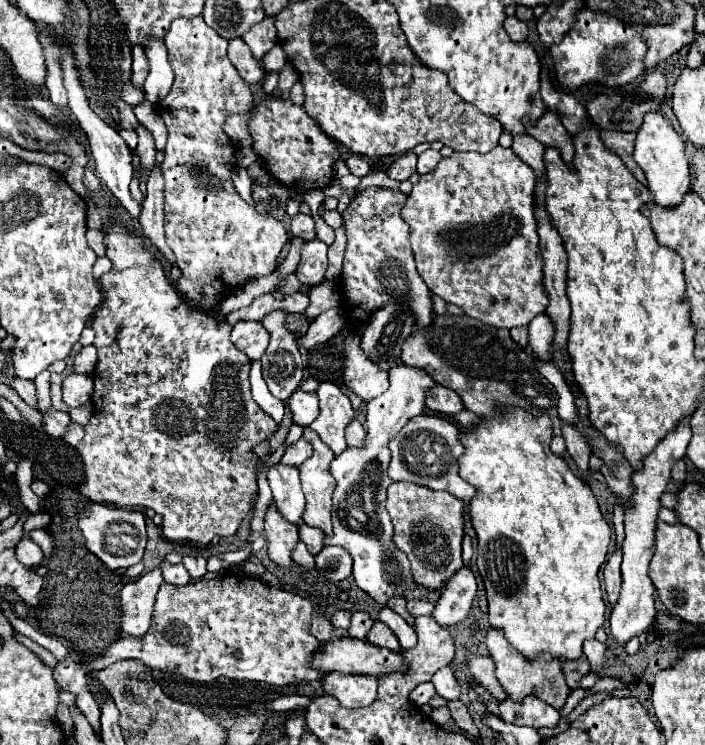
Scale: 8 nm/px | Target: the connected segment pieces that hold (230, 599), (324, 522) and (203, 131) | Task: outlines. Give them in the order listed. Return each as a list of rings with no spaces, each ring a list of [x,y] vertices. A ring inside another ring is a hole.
[[[225,575],[197,579],[183,587],[163,583],[145,637],[119,637],[105,655],[89,661],[59,659],[53,667],[53,677],[63,691],[77,695],[79,709],[95,729],[99,729],[101,711],[93,695],[87,693],[87,673],[123,659],[139,659],[151,669],[179,673],[197,683],[209,683],[217,677],[269,683],[275,687],[297,681],[323,681],[325,675],[311,669],[313,653],[323,647],[309,631],[311,613],[313,603],[309,599],[287,589],[269,587],[257,577]]]
[[[309,427],[303,431],[303,437],[307,437],[307,441],[313,445],[313,455],[303,465],[299,465],[305,493],[303,523],[319,527],[325,535],[331,535],[331,495],[335,489],[335,479],[329,473],[329,463],[333,461],[333,453]]]
[[[203,17],[175,19],[169,33],[165,35],[167,59],[173,67],[175,81],[171,93],[159,103],[159,113],[167,125],[169,139],[165,147],[165,159],[159,165],[165,177],[165,235],[167,245],[177,257],[177,267],[183,271],[177,281],[177,291],[185,301],[209,309],[217,305],[217,295],[229,292],[253,277],[269,275],[277,267],[277,257],[289,235],[281,221],[271,215],[257,213],[241,195],[235,191],[231,171],[237,161],[237,147],[223,131],[227,115],[249,111],[253,107],[253,93],[249,85],[235,73],[235,67],[227,59],[227,41],[211,27],[205,25]]]

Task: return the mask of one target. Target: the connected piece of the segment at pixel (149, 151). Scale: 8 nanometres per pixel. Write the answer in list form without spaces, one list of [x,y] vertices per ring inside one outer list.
[[[137,125],[135,127],[137,135],[139,135],[139,143],[137,143],[137,153],[141,157],[141,165],[147,167],[147,171],[151,171],[155,167],[155,145],[153,145],[153,135],[143,127]]]

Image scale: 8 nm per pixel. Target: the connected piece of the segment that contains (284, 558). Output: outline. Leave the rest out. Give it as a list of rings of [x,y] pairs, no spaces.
[[[273,501],[265,511],[265,537],[269,559],[273,559],[279,567],[289,567],[293,563],[291,549],[299,541],[299,533],[295,523],[283,519],[283,515],[275,509]]]

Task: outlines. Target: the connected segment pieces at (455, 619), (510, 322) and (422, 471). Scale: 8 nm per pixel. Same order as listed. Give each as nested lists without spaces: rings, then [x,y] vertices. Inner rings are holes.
[[[469,567],[459,569],[459,573],[455,573],[455,577],[451,577],[451,581],[447,583],[447,589],[443,589],[443,593],[439,595],[433,619],[443,627],[463,621],[471,609],[475,593],[477,583],[473,571]]]
[[[495,147],[485,155],[475,151],[453,153],[441,159],[433,171],[421,175],[401,215],[411,227],[417,273],[427,283],[429,291],[491,327],[521,327],[543,313],[543,309],[547,309],[547,291],[543,291],[543,259],[533,215],[533,189],[535,173],[505,147]]]
[[[439,415],[413,417],[389,443],[393,455],[389,463],[389,477],[393,481],[411,481],[425,485],[429,489],[447,491],[467,503],[475,495],[475,489],[467,481],[463,481],[457,473],[457,461],[463,455],[463,445],[459,443],[457,435],[459,429],[445,417]]]

